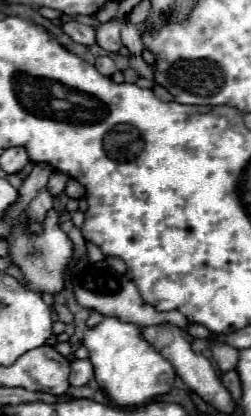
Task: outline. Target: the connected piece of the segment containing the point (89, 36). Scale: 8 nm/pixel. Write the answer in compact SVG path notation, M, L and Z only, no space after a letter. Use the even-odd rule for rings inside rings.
M70 20L62 26L64 34L68 34L74 42L78 44L84 44L84 46L92 46L96 42L94 38L94 28L88 26L88 24L82 24L82 22L76 22L76 20Z

